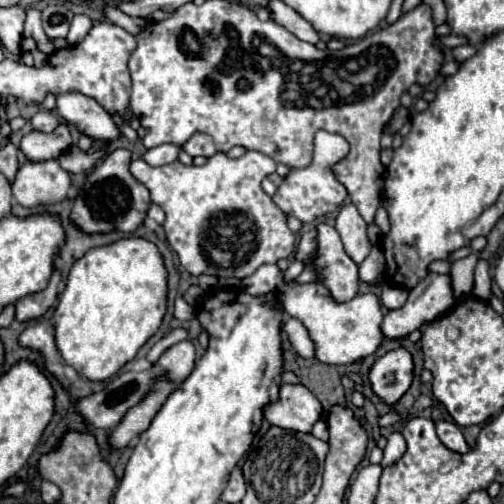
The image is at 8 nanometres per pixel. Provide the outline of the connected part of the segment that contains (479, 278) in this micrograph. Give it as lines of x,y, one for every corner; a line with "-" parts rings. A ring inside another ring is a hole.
480,259
476,265
476,273
474,273
474,295
480,299
488,299
490,297
490,273
488,273
490,265
488,261

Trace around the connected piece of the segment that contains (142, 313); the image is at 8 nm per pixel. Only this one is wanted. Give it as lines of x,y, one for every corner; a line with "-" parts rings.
120,239
106,247
90,249
82,259
74,263
68,273
66,289
60,295
60,303
54,309
56,323
56,347
64,361
76,369
76,373
90,381
106,381
116,371
134,359
138,349
158,331
166,313
166,269
156,245
146,239

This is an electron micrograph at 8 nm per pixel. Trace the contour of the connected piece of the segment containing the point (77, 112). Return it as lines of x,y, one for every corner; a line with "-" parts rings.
70,91
66,95
60,95
56,111
66,123
74,125
82,135
88,135
94,141
110,143
122,135
112,115
106,113
94,99
82,93

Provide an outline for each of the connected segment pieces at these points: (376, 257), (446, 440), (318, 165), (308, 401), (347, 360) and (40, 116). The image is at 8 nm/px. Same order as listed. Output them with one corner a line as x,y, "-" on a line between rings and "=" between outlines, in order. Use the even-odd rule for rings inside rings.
374,245
370,255
364,259
364,263
358,267
360,269
360,279
366,283
376,281
378,273
384,271
384,255
382,255
382,247
=
436,421
436,433
438,433
440,441
442,441
448,449
452,449
452,451
456,451
456,453
466,453
466,451
470,449
470,447
466,445
464,435
462,435
462,431
458,429
458,425
454,425
454,423
450,423
450,421
=
318,131
314,137
314,155
312,155
312,163
304,169
290,169
290,173
282,179
278,191
272,195
272,201
286,213
292,215
296,219
300,219
302,223
312,223
314,219
336,211
344,199
348,197
346,187
336,179
334,175
334,165
344,159
350,151
350,145
346,143
346,139
342,135
336,133
328,133
328,131
=
302,383
280,385
278,401
264,407
264,419
270,425
310,433
312,425
320,419
322,405
=
284,283
278,291
278,299
282,299
282,307
290,317
300,319
310,331
312,341
316,343
316,359
330,365
350,365
368,355
372,355
382,343
382,307
380,299
374,293
356,295
348,303
336,303
328,289
320,283
294,285
=
40,111
40,113
36,113
34,117
32,117
32,127
36,129
36,131
42,131
42,133
52,133
58,125
60,125
60,119
54,115
54,113
50,113
50,111

